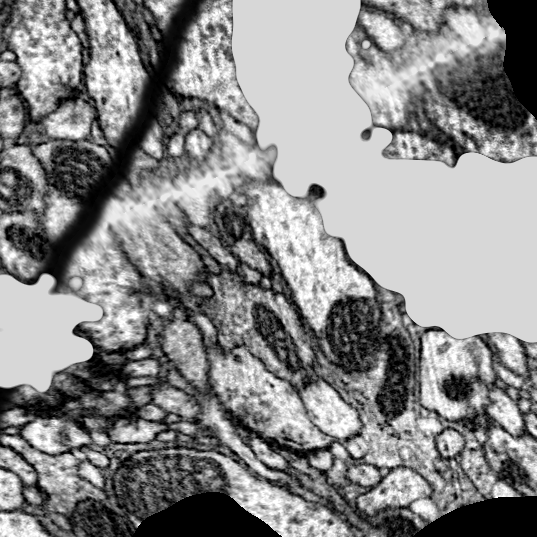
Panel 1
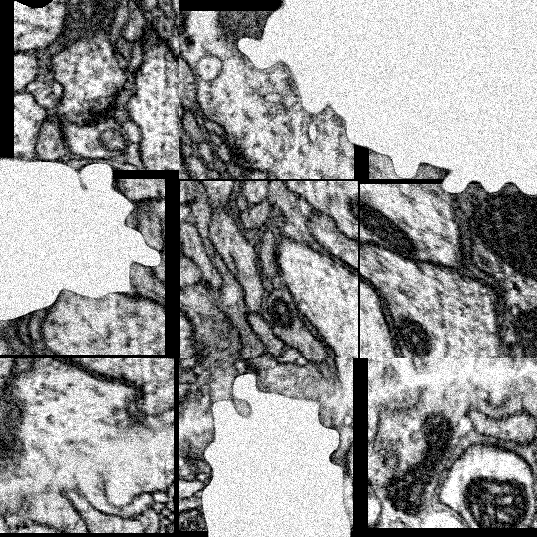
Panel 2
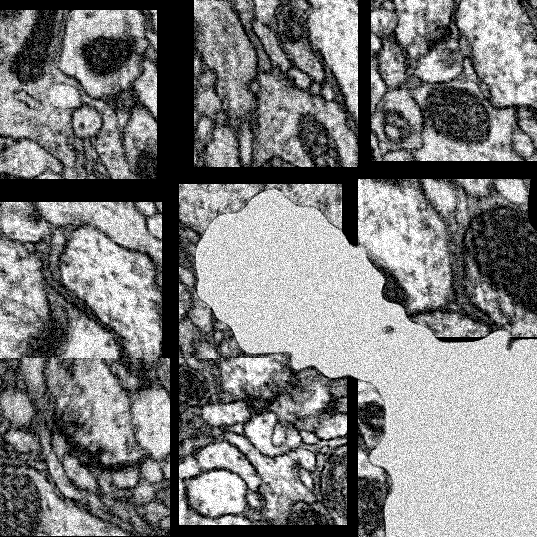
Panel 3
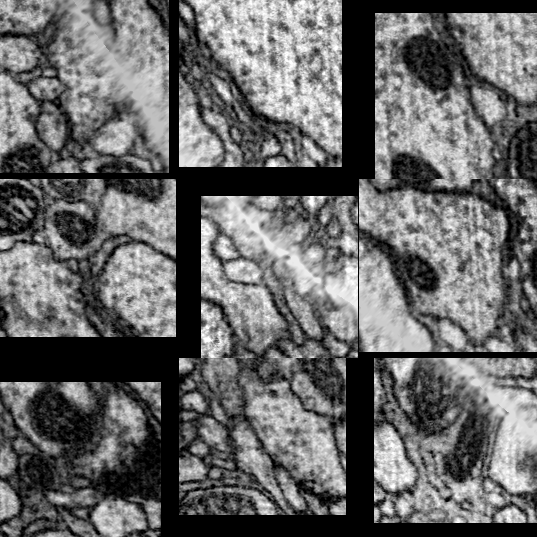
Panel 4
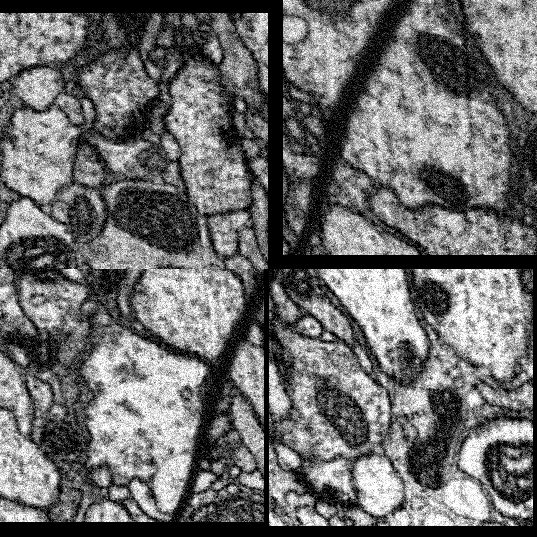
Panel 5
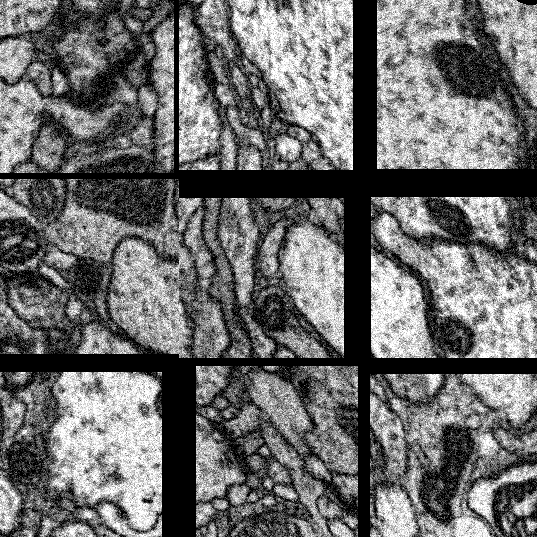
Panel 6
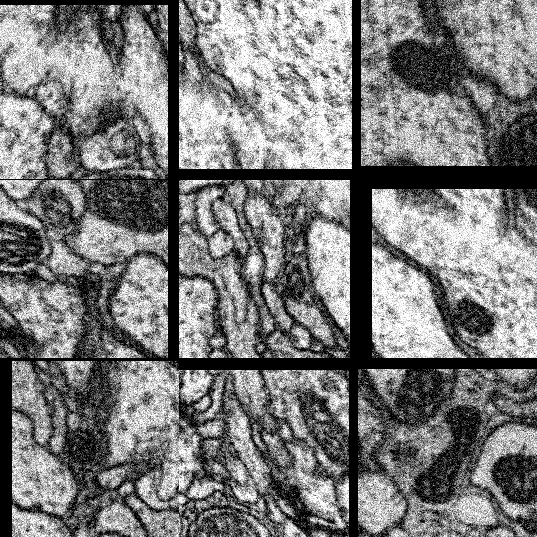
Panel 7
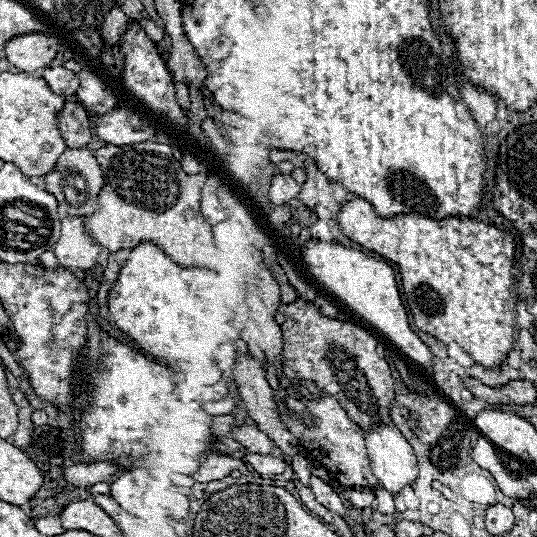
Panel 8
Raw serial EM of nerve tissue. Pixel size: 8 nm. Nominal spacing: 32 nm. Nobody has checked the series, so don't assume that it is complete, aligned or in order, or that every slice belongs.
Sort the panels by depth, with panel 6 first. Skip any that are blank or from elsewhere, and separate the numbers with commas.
6, 5, 2, 7, 8, 3, 1, 4

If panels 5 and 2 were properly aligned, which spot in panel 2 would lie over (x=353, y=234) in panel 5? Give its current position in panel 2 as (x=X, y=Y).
(x=305, y=264)

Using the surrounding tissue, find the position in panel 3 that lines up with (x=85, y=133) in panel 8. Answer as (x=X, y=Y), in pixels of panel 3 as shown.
(x=402, y=74)

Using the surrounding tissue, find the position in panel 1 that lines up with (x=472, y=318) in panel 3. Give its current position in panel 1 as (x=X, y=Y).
(x=438, y=143)

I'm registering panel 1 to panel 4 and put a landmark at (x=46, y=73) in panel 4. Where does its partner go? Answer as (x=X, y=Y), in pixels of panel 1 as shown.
(x=2, y=58)

